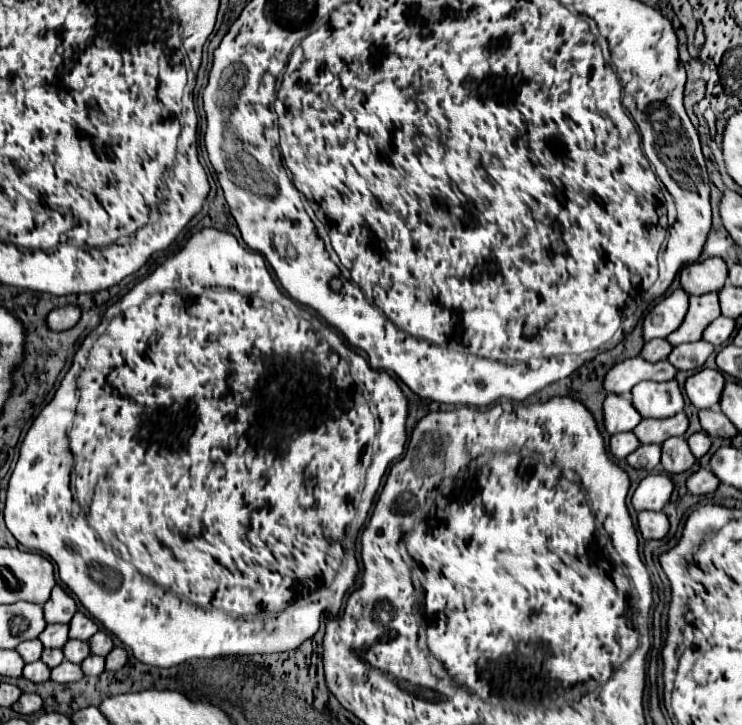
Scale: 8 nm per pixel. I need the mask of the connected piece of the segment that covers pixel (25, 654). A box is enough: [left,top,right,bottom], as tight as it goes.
[16,640,42,662]

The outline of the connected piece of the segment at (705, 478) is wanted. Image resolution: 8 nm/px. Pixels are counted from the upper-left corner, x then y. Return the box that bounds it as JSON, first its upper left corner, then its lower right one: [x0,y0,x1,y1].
[686,468,720,494]

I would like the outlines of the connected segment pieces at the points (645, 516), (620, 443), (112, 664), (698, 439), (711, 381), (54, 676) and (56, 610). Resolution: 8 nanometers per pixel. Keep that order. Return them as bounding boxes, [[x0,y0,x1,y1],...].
[[638,512,668,540],[610,432,640,458],[106,648,126,670],[688,432,710,458],[684,368,726,408],[50,660,84,684],[42,586,76,624]]

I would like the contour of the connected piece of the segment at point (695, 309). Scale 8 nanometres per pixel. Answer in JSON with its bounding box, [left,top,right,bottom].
[666,294,720,346]

